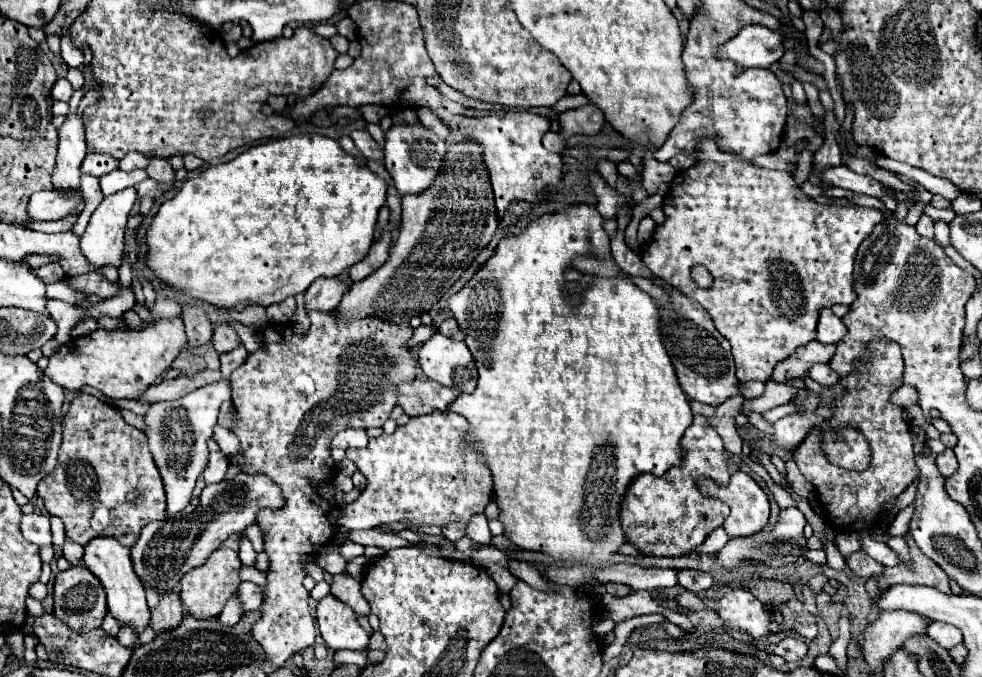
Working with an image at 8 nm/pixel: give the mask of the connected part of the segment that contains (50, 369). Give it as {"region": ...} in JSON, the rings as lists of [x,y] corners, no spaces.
{"region":[[[174,319],[156,321],[142,331],[102,331],[78,337],[62,345],[48,361],[46,377],[68,391],[90,385],[110,399],[138,399],[164,371],[170,369],[180,349],[186,345],[184,323]]]}

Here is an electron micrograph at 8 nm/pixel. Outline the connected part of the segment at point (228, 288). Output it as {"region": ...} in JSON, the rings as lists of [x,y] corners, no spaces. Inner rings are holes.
{"region":[[[294,135],[288,139],[276,139],[264,145],[256,145],[250,147],[248,151],[240,153],[234,161],[228,163],[220,163],[214,167],[208,167],[206,171],[202,171],[198,177],[186,179],[182,189],[168,201],[164,201],[158,209],[158,213],[154,215],[150,229],[146,231],[146,245],[148,245],[148,253],[146,253],[146,265],[154,271],[154,275],[170,289],[182,291],[202,303],[210,303],[218,309],[226,309],[226,311],[244,311],[250,305],[262,305],[268,307],[272,303],[280,303],[290,295],[298,295],[304,293],[310,283],[318,277],[336,277],[342,271],[350,269],[354,263],[362,261],[368,251],[370,245],[374,241],[374,227],[376,227],[376,217],[378,217],[378,209],[386,203],[386,183],[384,179],[376,177],[368,167],[360,167],[358,161],[344,153],[342,147],[328,137],[322,135]]]}

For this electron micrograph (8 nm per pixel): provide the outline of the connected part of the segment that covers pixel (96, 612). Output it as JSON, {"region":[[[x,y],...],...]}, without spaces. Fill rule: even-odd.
{"region":[[[80,563],[76,567],[70,567],[56,575],[54,581],[54,617],[58,617],[62,623],[70,625],[74,633],[86,633],[92,629],[98,629],[102,625],[102,619],[106,617],[106,593],[100,585],[100,581]]]}

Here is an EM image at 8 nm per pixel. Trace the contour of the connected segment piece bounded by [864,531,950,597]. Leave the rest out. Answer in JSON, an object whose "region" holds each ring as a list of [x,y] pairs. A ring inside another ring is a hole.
{"region":[[[909,531],[903,537],[910,549],[912,567],[896,565],[892,569],[884,569],[878,577],[866,579],[864,587],[866,587],[868,595],[878,597],[882,593],[882,589],[890,587],[892,583],[928,585],[928,587],[934,587],[934,589],[938,589],[942,593],[950,593],[950,583],[948,583],[946,573],[934,561],[930,561],[926,555],[922,555]]]}

